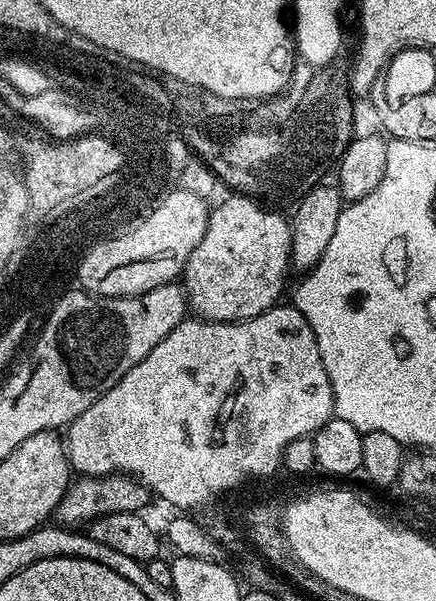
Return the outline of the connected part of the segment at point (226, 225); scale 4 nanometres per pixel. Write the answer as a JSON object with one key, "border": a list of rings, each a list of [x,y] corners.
{"border":[[[241,193],[227,194],[218,205],[218,208],[215,206],[210,212],[210,221],[204,229],[204,237],[200,237],[200,245],[196,245],[196,249],[192,249],[192,253],[186,262],[186,270],[184,272],[184,280],[186,279],[186,283],[184,282],[186,302],[189,310],[197,318],[206,320],[207,323],[239,323],[240,321],[251,319],[260,313],[264,313],[281,300],[278,298],[281,297],[282,286],[286,283],[286,270],[291,270],[292,267],[290,262],[290,223],[288,222],[287,216],[285,219],[284,216],[277,215],[279,213],[277,210],[267,209],[262,203],[252,200]]]}

